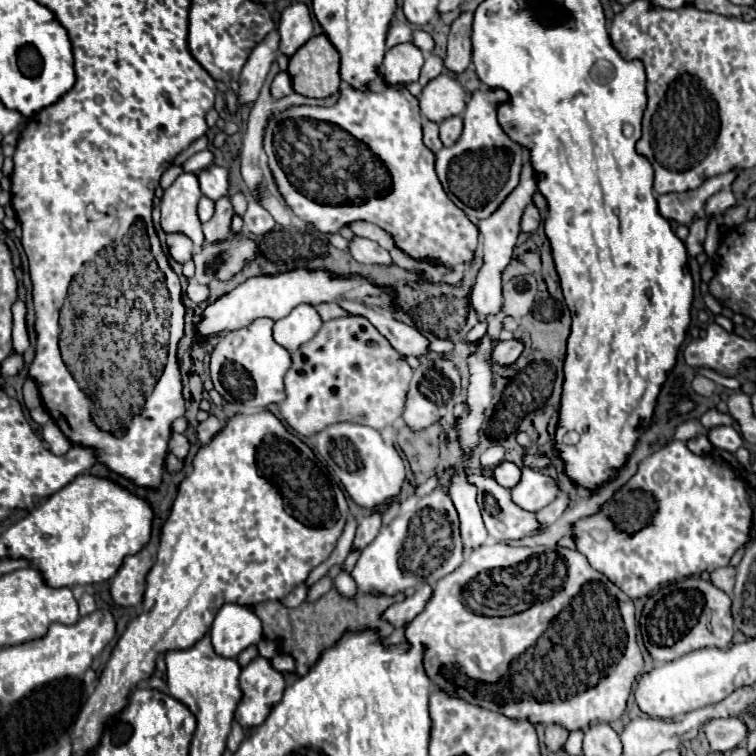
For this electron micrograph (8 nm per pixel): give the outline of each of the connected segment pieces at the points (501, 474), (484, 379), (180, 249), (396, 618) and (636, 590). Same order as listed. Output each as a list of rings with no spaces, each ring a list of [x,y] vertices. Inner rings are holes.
[[[502,462],[494,468],[494,480],[504,488],[514,488],[520,482],[520,468],[512,462]]]
[[[484,334],[482,338],[478,338],[476,342],[468,342],[466,340],[466,346],[470,348],[470,356],[468,356],[468,372],[470,372],[470,378],[468,378],[468,388],[464,392],[464,404],[466,404],[466,412],[454,420],[454,428],[456,428],[456,440],[462,448],[462,454],[464,458],[470,458],[470,454],[474,452],[474,448],[480,446],[480,438],[482,434],[486,432],[488,424],[490,424],[490,418],[494,416],[494,388],[490,386],[490,376],[492,376],[492,366],[496,364],[492,360],[492,352],[496,348],[500,340],[498,338],[492,338],[488,334]]]
[[[166,234],[166,244],[170,250],[170,256],[174,260],[178,260],[180,264],[184,264],[186,260],[192,258],[194,246],[192,246],[190,238],[186,238],[184,234]]]
[[[424,584],[410,598],[406,598],[404,602],[398,602],[398,606],[392,606],[390,610],[386,610],[386,620],[394,622],[394,626],[400,628],[400,626],[412,622],[424,610],[424,606],[430,598],[432,598],[432,586]]]
[[[670,442],[652,452],[638,464],[638,472],[624,484],[600,510],[572,524],[576,550],[582,552],[590,566],[608,576],[630,598],[648,597],[660,587],[678,582],[686,576],[712,572],[728,566],[740,546],[746,546],[752,528],[752,504],[746,484],[736,472],[718,462],[714,456],[698,456],[688,450],[686,442]]]

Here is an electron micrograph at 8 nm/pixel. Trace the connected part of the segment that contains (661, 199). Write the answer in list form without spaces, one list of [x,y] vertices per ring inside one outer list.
[[[732,170],[728,174],[718,174],[714,178],[708,178],[700,188],[686,190],[680,194],[662,194],[658,196],[658,208],[660,214],[668,220],[674,220],[676,224],[688,224],[694,220],[694,216],[704,212],[706,200],[722,190],[724,186],[730,186],[738,176],[738,170]]]

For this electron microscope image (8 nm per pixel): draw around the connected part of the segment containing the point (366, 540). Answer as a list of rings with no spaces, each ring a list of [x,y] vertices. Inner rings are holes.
[[[374,510],[360,520],[358,530],[356,530],[356,538],[354,538],[354,548],[362,550],[364,546],[368,546],[376,538],[378,532],[380,532],[380,512]]]

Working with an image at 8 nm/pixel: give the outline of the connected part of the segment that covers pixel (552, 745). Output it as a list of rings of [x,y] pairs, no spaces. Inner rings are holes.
[[[548,724],[546,726],[546,738],[544,738],[544,742],[546,742],[546,746],[548,746],[550,752],[560,750],[564,746],[566,738],[568,738],[568,730],[562,728],[560,724]]]

